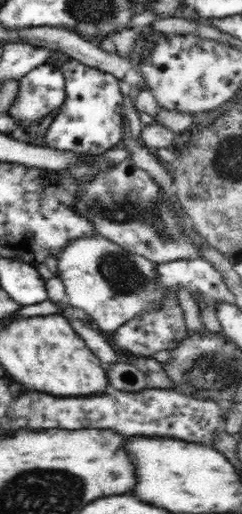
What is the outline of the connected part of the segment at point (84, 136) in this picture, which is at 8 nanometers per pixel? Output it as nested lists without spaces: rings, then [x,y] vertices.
[[[73,60],[59,62],[66,82],[66,98],[46,132],[35,140],[38,146],[75,154],[103,154],[120,141],[122,135],[122,94],[118,78],[111,73]]]

